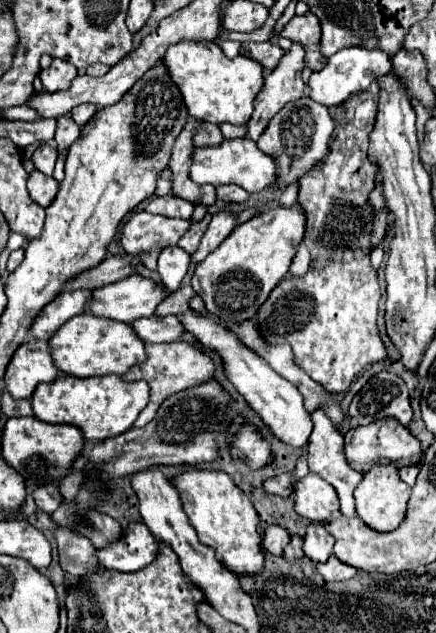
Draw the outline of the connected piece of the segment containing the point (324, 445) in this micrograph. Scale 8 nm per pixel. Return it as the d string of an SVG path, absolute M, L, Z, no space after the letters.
M318 407L314 413L312 413L312 423L314 423L314 431L310 435L310 441L308 441L308 467L310 471L318 473L324 481L328 481L336 493L338 493L338 499L340 499L340 513L346 515L346 517L356 517L356 503L354 503L354 497L352 497L352 491L356 489L356 485L362 481L362 473L354 471L348 463L346 463L346 457L344 457L344 437L340 435L340 429L328 419L326 411L322 411L322 407Z

